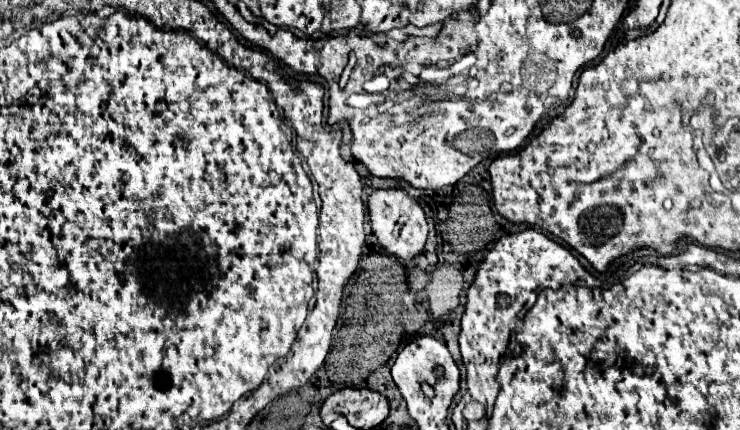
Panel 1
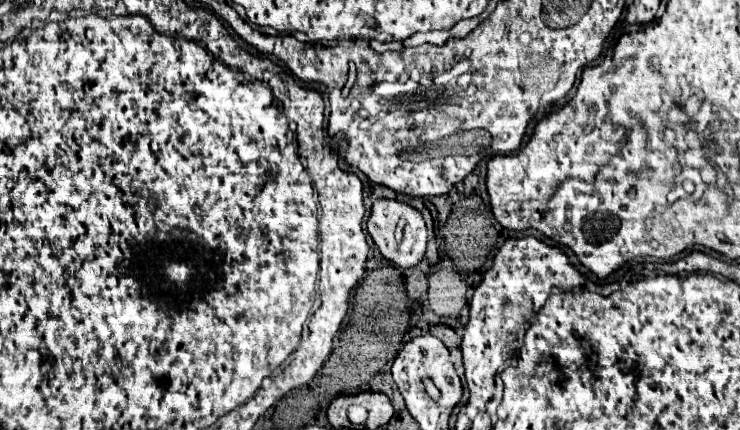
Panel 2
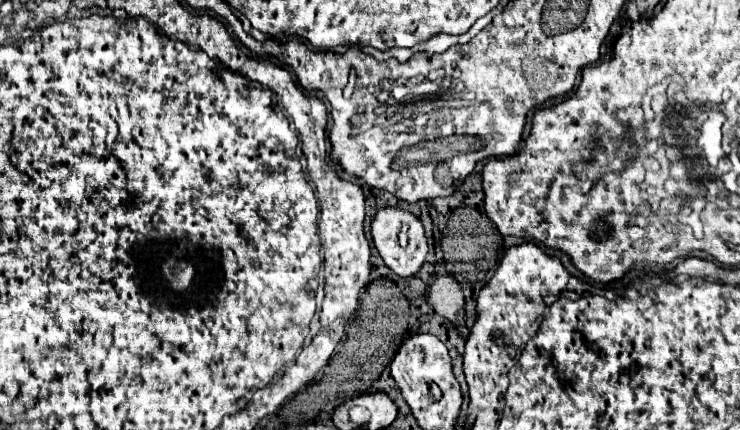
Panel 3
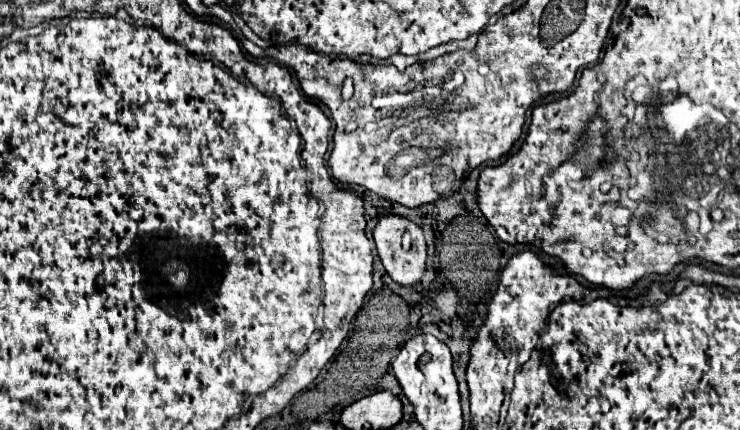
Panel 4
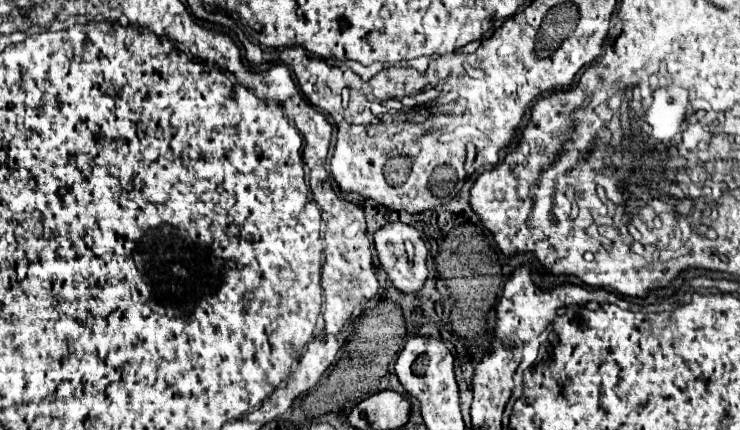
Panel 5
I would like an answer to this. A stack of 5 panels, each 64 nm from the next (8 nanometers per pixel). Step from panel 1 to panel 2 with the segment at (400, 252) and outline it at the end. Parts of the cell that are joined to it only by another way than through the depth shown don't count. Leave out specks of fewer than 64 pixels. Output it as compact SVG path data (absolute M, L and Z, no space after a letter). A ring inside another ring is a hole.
M378 200L372 206L368 232L384 260L394 264L396 268L414 268L426 254L426 224L422 220L422 214L398 200Z

